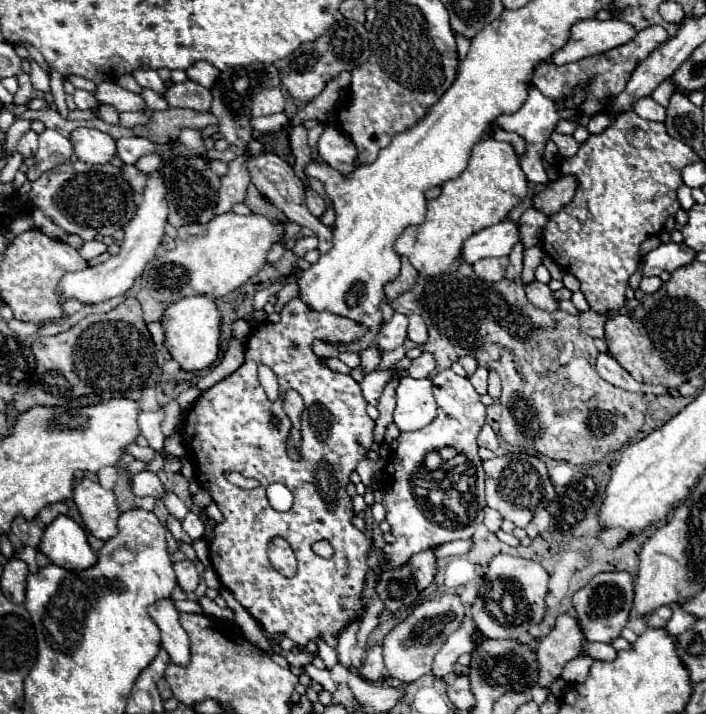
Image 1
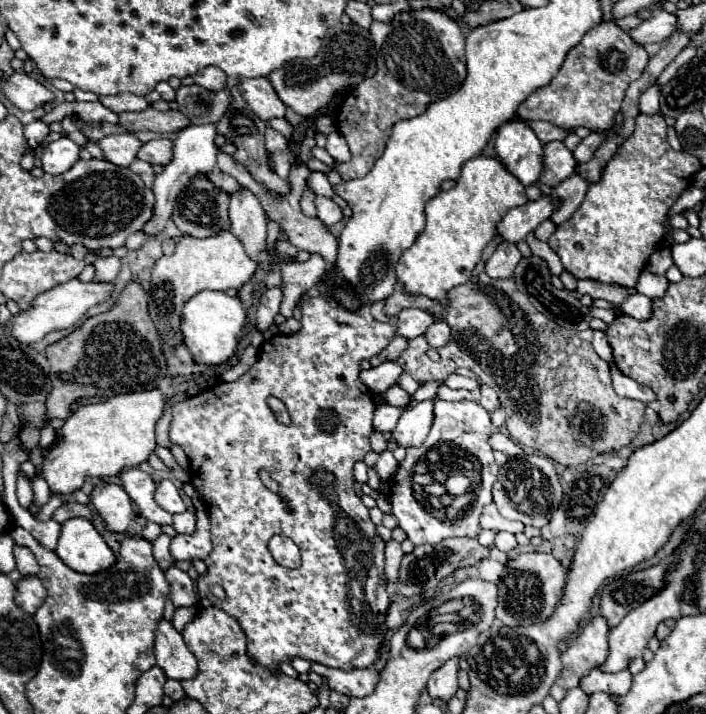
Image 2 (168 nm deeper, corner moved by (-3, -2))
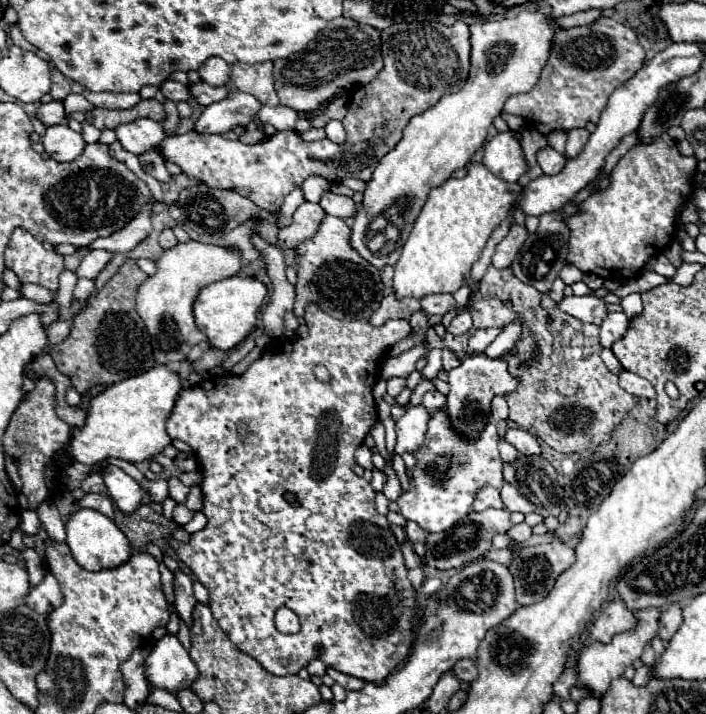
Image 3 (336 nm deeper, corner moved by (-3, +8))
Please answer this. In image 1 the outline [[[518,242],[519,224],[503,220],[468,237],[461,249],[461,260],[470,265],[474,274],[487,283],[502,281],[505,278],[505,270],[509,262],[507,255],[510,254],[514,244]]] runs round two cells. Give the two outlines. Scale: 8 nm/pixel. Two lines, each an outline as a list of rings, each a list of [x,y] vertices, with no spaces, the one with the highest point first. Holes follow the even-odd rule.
[[[503,220],[468,237],[461,249],[461,260],[471,266],[480,259],[504,257],[518,242],[519,224]]]
[[[508,256],[480,259],[471,265],[474,274],[487,283],[498,282],[504,279]]]

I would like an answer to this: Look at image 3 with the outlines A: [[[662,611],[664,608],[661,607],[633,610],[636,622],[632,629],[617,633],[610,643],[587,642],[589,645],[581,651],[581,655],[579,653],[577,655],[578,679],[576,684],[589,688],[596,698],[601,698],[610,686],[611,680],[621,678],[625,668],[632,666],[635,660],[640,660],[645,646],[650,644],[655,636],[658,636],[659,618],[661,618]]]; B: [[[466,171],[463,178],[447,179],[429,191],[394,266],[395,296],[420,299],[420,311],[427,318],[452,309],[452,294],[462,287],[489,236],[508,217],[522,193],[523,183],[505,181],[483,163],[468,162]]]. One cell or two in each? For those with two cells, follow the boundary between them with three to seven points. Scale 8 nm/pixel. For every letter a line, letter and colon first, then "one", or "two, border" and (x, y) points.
A: one
B: two, border (451, 294), (449, 292), (431, 293), (419, 298)

